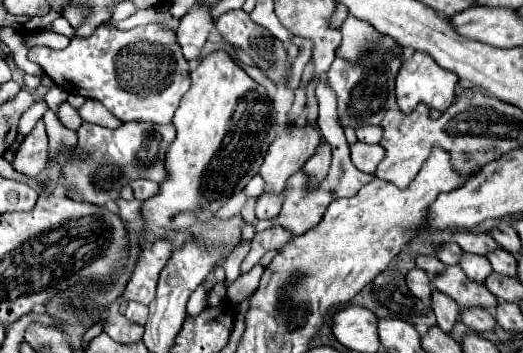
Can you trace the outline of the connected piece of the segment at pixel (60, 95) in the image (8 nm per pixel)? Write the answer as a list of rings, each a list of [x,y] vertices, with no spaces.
[[[53,85],[53,87],[49,87],[49,91],[45,93],[45,103],[49,105],[49,109],[57,109],[59,107],[59,103],[61,101],[65,101],[67,99],[67,93],[65,93],[65,89],[61,89],[61,87],[57,87],[57,85]]]

